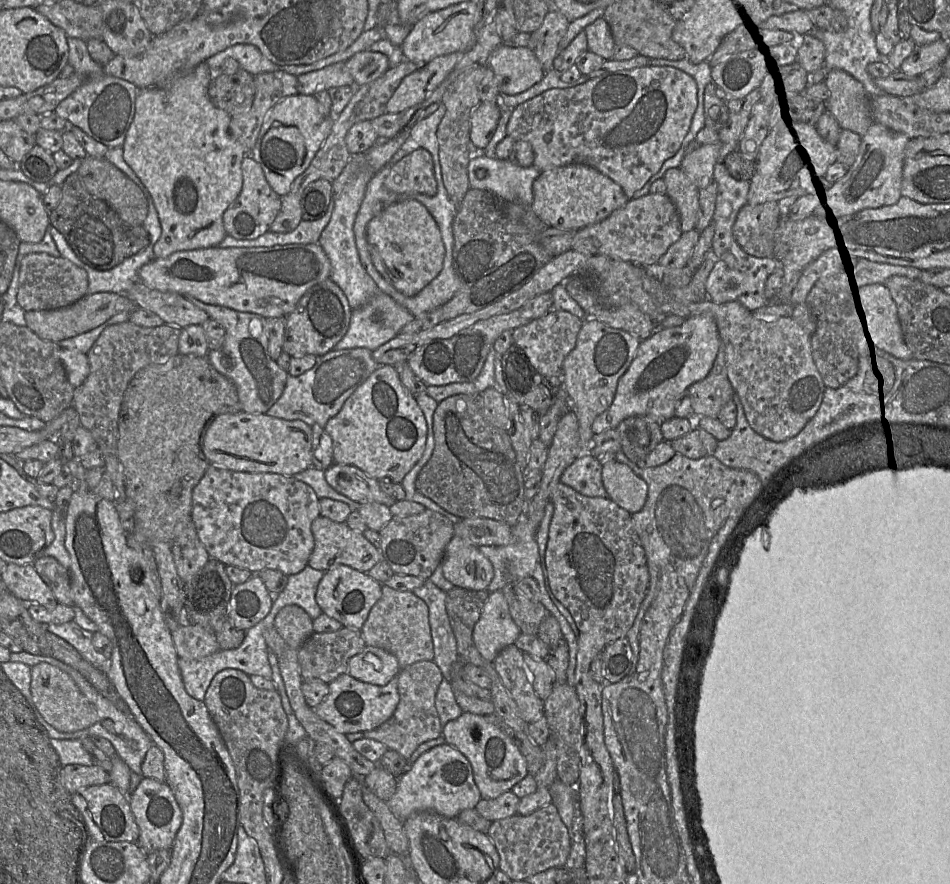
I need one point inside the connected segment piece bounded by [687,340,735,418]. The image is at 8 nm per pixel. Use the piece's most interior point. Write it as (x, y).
(708, 395)

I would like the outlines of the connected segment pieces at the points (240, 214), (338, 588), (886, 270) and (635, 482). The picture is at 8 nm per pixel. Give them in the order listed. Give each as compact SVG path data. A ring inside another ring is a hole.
M249 155L242 161L243 185L239 196L223 214L223 225L227 235L235 239L251 240L270 231L281 209L282 197L269 185L263 169Z
M337 565L324 572L315 600L324 614L337 620L342 627L361 630L374 604L380 599L382 584L346 565Z
M861 260L854 266L846 266L846 272L853 278L854 285L854 305L856 300L872 284L884 284L896 275L906 276L911 279L919 278L922 270L910 266L893 265L888 263Z
M617 460L603 464L602 482L608 497L630 514L645 505L648 485L628 465Z

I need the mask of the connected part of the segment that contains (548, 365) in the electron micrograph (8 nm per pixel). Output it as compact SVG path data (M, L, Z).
M552 309L544 316L512 331L514 343L524 350L532 365L548 379L561 379L565 358L575 348L579 330L583 324L576 315Z

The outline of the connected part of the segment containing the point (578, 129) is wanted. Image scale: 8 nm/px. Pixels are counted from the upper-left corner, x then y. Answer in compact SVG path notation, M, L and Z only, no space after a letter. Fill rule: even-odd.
M644 66L619 70L569 88L553 88L512 109L507 135L532 145L533 165L541 172L570 164L597 169L617 183L627 198L642 188L663 163L682 146L697 108L697 84L687 73L670 66Z

